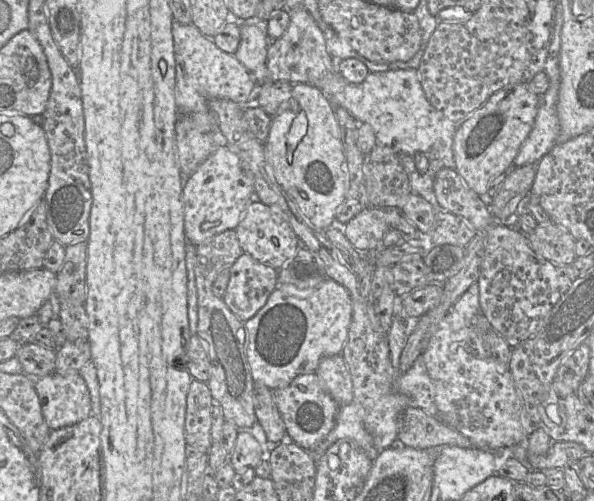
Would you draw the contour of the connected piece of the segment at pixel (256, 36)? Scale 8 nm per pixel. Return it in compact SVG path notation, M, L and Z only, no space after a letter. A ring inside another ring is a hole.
M256 17L235 19L235 22L241 25L241 39L234 56L250 72L256 83L268 82L266 58L269 38L264 30L266 22Z

